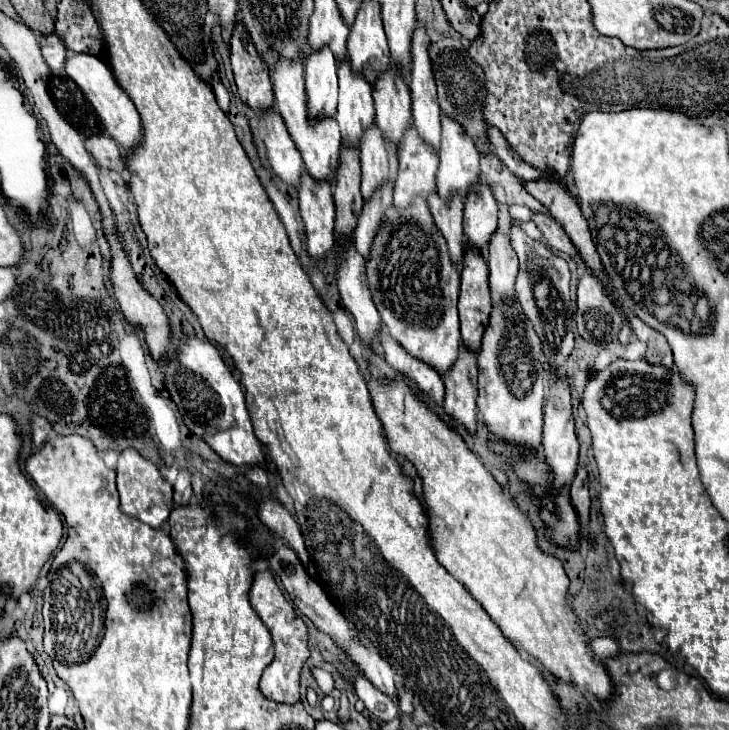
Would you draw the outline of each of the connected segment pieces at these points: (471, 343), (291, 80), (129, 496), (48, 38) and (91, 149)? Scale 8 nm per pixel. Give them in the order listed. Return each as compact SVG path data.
M468 249L464 255L458 311L464 347L478 353L484 329L488 327L492 303L488 289L488 265L476 249Z
M280 59L276 63L276 69L272 71L272 83L274 83L274 103L278 113L282 115L288 133L292 141L296 143L296 149L300 151L306 171L312 175L314 181L336 181L336 169L340 165L340 127L334 119L316 119L310 121L306 113L306 93L304 93L304 67L300 61L290 63L286 59Z
M126 449L120 453L116 463L116 487L120 493L120 509L128 517L136 517L138 521L150 525L152 529L164 527L170 511L172 511L172 485L162 479L156 465L140 457L136 449Z
M48 33L48 35L38 35L38 43L40 43L40 51L42 51L46 65L54 73L60 73L66 61L66 49L60 43L60 39L54 33Z
M92 135L86 141L86 149L100 167L108 167L108 169L116 169L116 171L124 169L120 149L118 149L118 145L116 145L116 141L112 137L108 137L108 135Z

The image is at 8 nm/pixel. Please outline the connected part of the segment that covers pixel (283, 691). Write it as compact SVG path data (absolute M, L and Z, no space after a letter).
M262 571L262 573L254 575L254 583L250 587L250 603L252 603L252 609L258 613L258 617L262 619L262 623L268 627L268 631L272 635L272 641L274 641L274 647L276 647L276 655L274 655L272 663L262 673L260 691L268 699L274 699L274 701L296 703L300 699L300 693L298 693L300 667L310 657L308 647L306 647L306 639L308 639L306 625L304 625L302 617L296 615L292 603L278 589L272 571Z

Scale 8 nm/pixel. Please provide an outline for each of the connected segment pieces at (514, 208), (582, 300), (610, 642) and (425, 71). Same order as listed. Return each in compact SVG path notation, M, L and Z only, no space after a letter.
M508 205L506 211L510 213L510 217L514 219L520 219L520 221L528 222L531 221L533 212L527 207L518 207L518 205Z
M584 273L578 279L576 297L576 325L580 337L592 343L608 343L616 339L624 319L594 275Z
M596 637L590 641L590 647L598 659L610 659L610 657L616 657L622 653L616 637Z
M422 25L416 27L412 37L412 73L410 73L410 95L412 95L412 117L414 127L424 143L434 151L440 149L440 105L436 99L436 83L428 59L430 37Z

